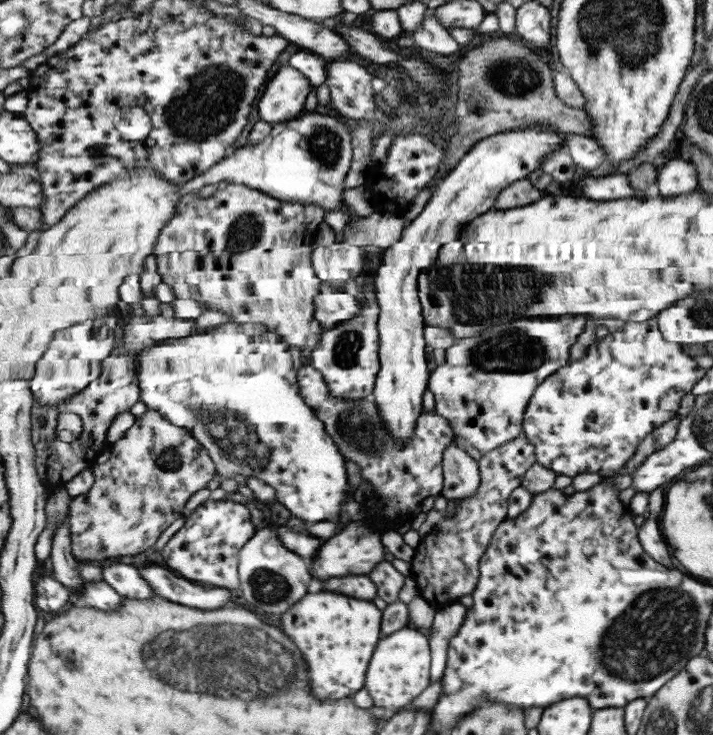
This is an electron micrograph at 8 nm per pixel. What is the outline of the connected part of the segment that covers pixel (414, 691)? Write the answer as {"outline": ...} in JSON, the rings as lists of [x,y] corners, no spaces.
{"outline":[[[410,625],[391,636],[383,638],[375,660],[371,660],[371,672],[367,672],[367,688],[375,706],[389,708],[395,714],[405,710],[432,682],[432,651],[427,632]]]}

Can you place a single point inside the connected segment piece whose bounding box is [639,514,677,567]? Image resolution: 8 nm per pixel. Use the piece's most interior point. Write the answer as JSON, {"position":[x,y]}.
{"position":[652,541]}

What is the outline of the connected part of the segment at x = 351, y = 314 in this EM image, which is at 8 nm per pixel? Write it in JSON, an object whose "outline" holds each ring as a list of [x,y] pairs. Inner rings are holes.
{"outline":[[[328,282],[322,284],[322,291],[314,300],[315,320],[321,321],[325,330],[331,330],[338,324],[357,319],[362,305],[359,300],[344,290],[335,290]]]}

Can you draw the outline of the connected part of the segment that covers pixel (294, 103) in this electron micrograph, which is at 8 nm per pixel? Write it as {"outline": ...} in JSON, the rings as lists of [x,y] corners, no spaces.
{"outline":[[[290,65],[281,67],[264,89],[257,104],[260,120],[273,126],[280,122],[297,119],[306,112],[305,102],[315,90],[309,78]]]}

